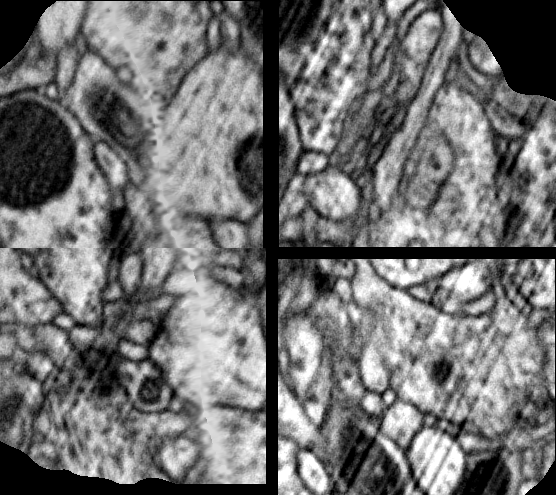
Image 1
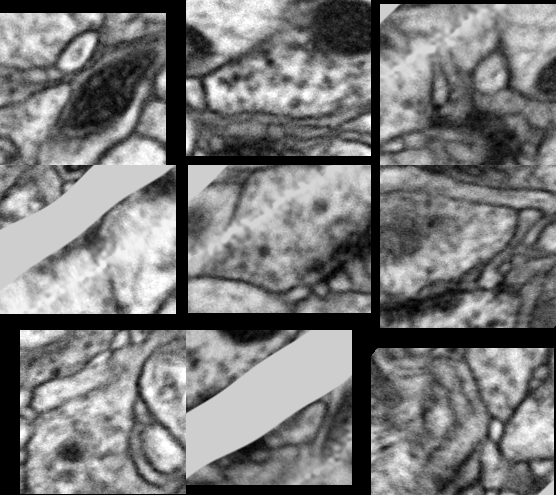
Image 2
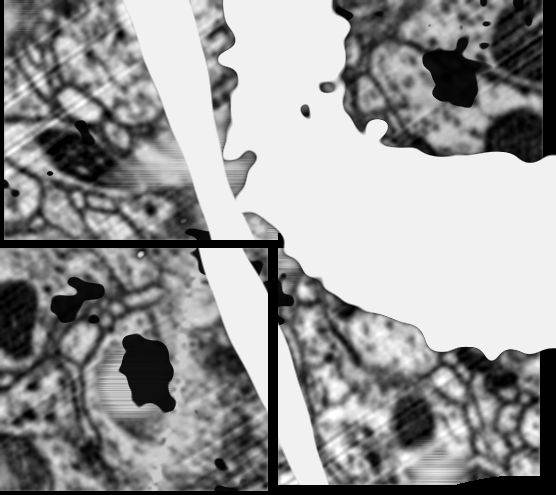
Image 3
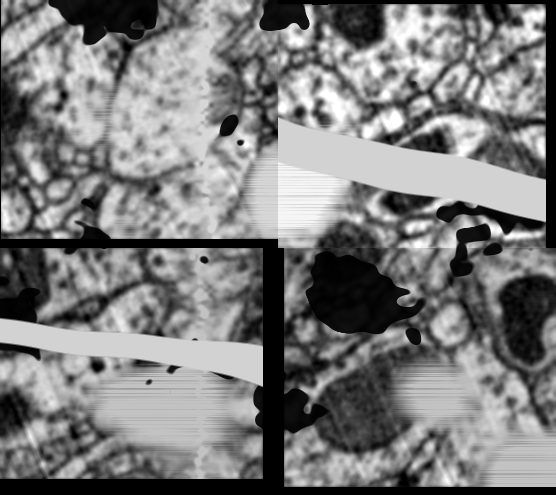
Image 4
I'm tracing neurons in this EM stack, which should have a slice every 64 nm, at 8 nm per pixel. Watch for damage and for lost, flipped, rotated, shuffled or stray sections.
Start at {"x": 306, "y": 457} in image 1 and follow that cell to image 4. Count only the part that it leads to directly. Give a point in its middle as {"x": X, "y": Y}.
{"x": 450, "y": 84}

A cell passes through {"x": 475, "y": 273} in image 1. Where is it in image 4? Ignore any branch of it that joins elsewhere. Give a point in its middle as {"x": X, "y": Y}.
{"x": 448, "y": 324}

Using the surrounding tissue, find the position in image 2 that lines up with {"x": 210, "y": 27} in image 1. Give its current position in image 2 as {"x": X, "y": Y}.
{"x": 298, "y": 290}

